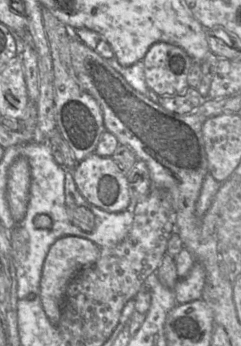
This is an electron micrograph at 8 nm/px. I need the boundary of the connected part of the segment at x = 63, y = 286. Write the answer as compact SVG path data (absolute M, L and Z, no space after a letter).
M77 236L59 238L50 247L41 273L40 299L44 312L52 325L57 326L59 323L65 293L70 281L82 268L95 262L99 254L100 247L88 239Z

